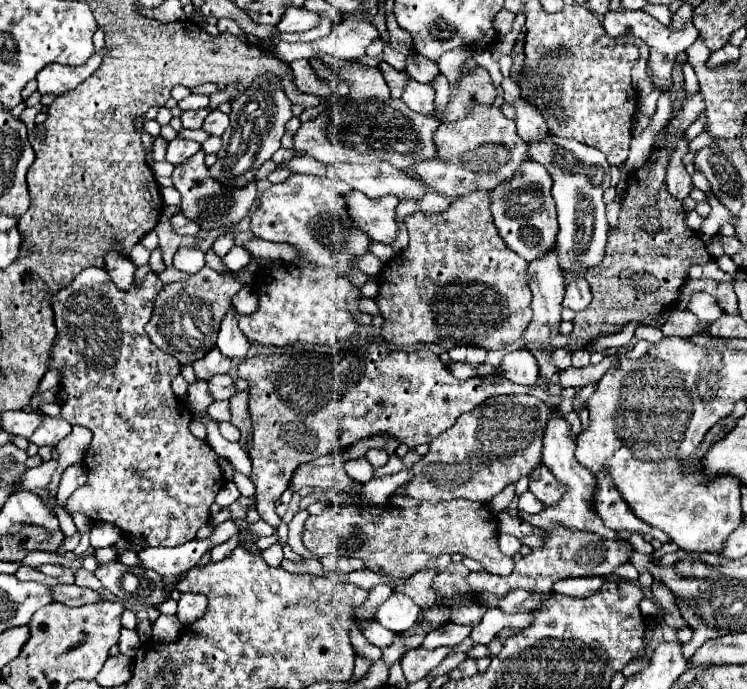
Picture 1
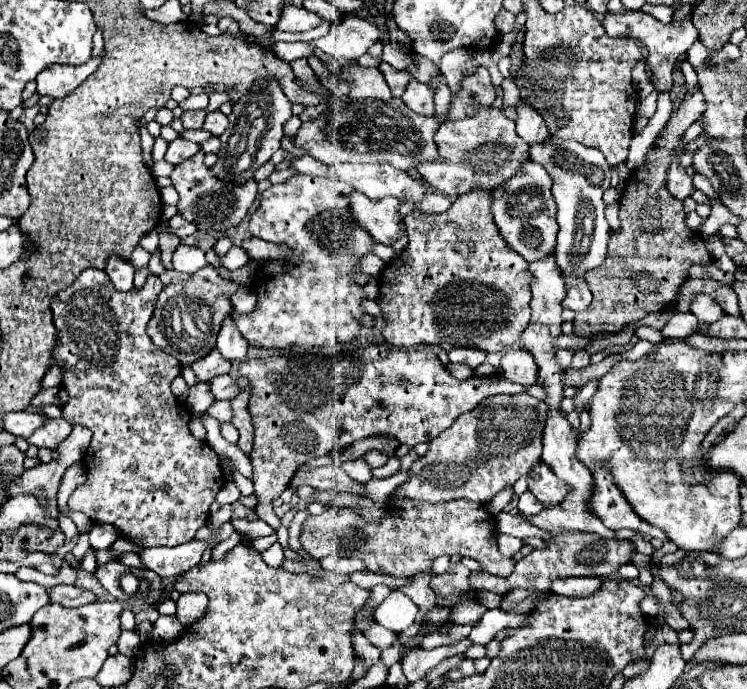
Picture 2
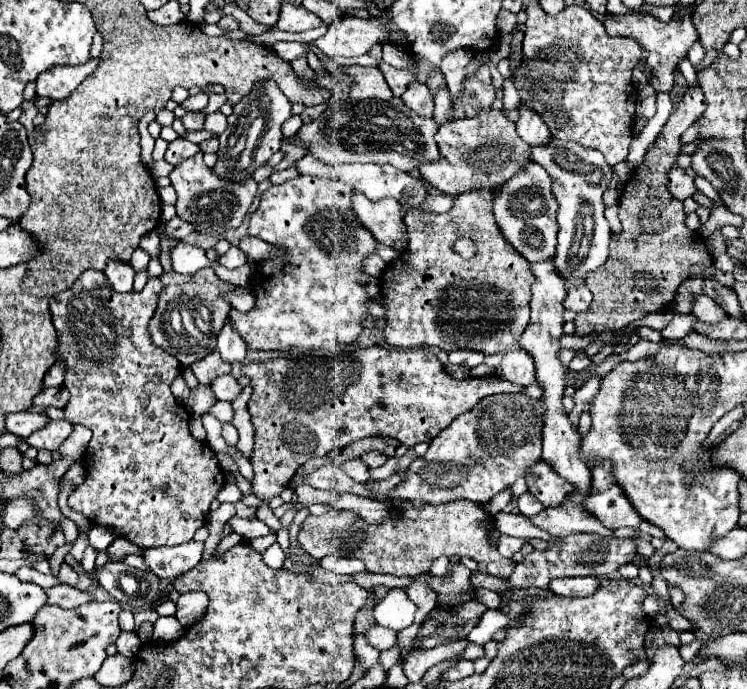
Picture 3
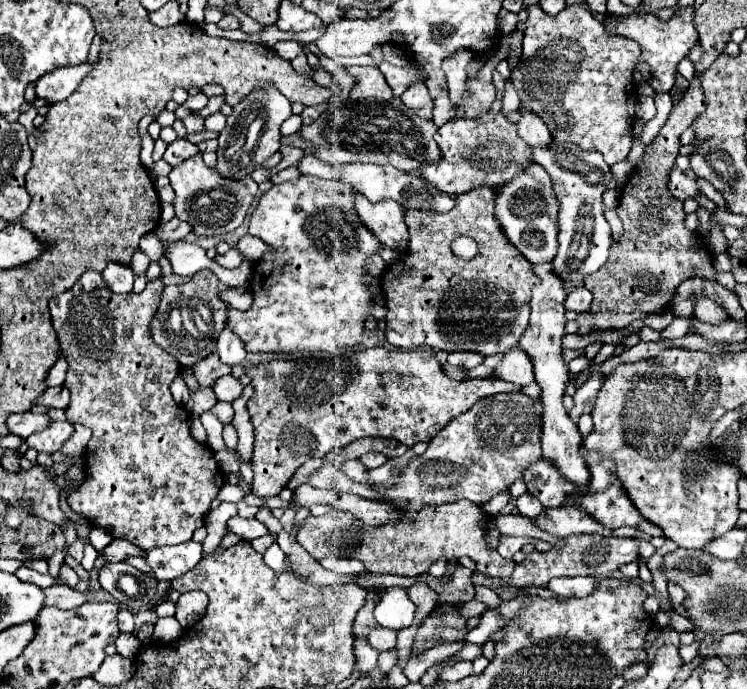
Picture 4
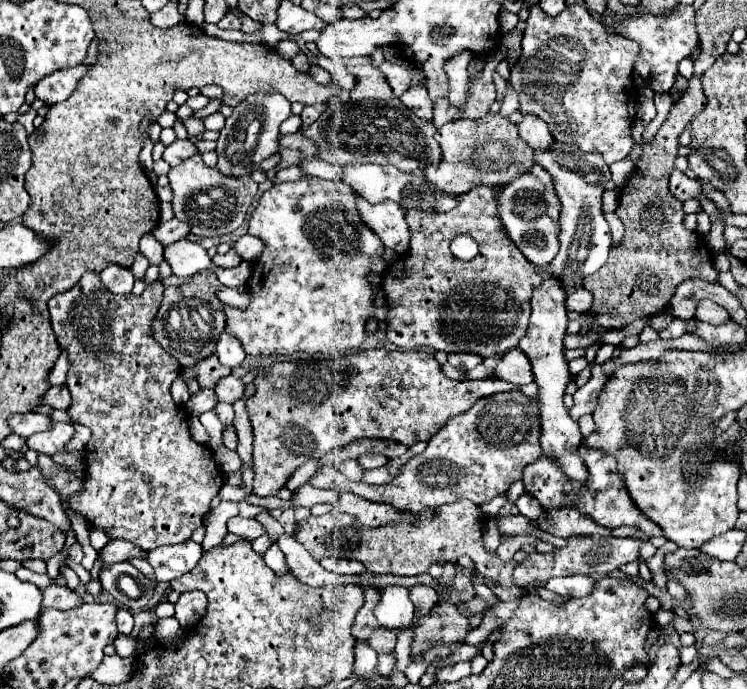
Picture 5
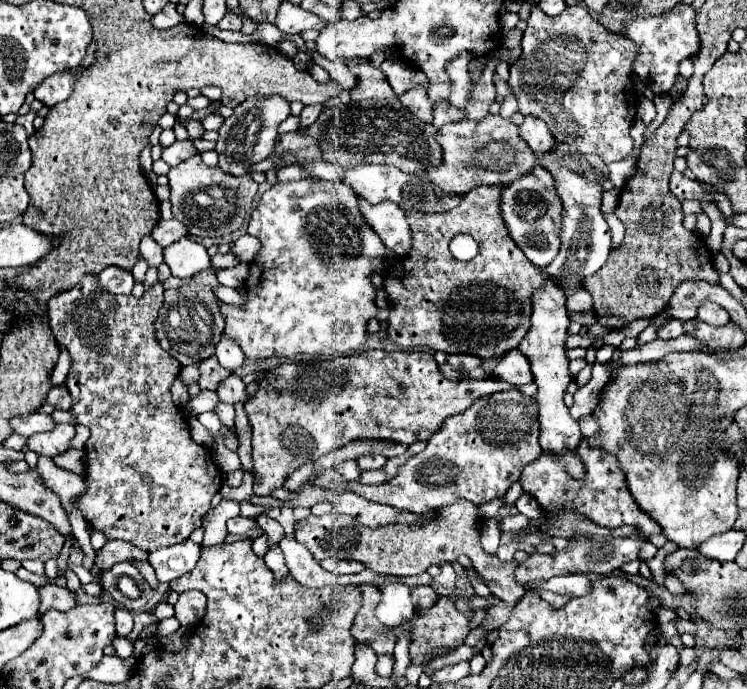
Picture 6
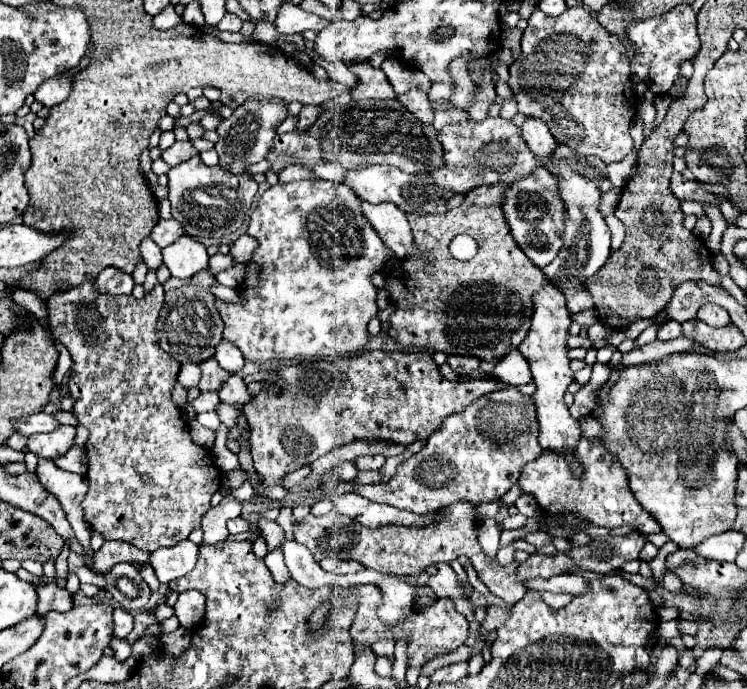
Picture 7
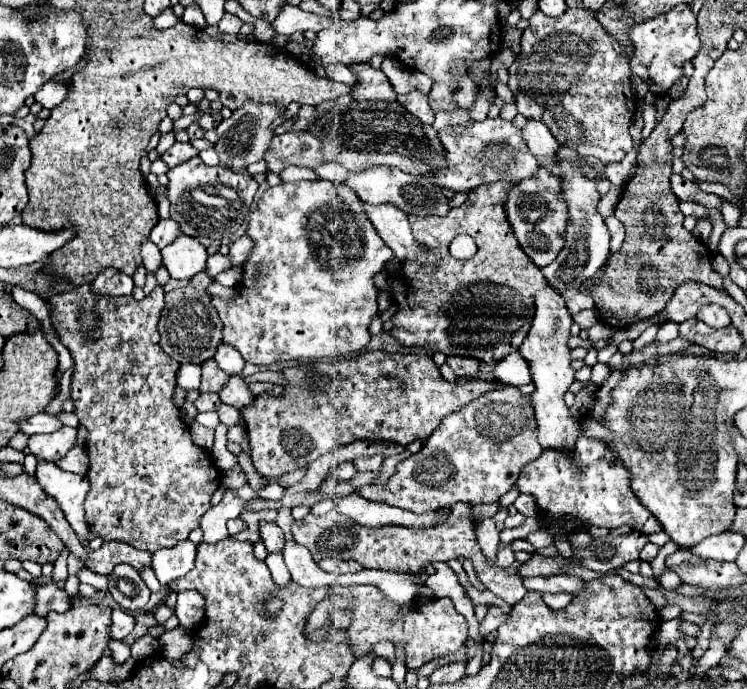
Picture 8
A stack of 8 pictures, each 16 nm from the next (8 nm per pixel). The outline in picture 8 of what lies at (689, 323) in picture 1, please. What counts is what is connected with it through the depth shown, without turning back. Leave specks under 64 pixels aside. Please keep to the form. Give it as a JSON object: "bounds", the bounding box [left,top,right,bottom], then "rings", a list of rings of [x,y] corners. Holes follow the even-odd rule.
{"bounds":[655,322,678,343],"rings":[[[666,322],[660,326],[655,338],[655,342],[666,343],[674,340],[678,336],[678,324],[676,322]]]}

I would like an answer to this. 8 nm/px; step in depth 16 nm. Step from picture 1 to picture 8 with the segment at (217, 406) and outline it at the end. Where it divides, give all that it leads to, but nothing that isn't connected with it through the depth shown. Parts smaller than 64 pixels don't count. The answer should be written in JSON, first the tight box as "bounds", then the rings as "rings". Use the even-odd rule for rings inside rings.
{"bounds":[218,404,240,426],"rings":[[[222,404],[220,410],[218,410],[218,416],[220,416],[220,422],[226,424],[226,426],[238,426],[240,424],[240,412],[232,406]]]}

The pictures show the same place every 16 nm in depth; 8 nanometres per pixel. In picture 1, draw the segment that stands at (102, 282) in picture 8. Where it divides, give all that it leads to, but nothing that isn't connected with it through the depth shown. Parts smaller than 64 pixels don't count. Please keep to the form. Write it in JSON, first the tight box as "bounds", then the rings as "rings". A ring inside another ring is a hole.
{"bounds":[104,251,136,290],"rings":[[[115,251],[108,252],[104,260],[108,274],[110,274],[112,282],[116,284],[116,288],[128,290],[133,283],[136,270],[132,261],[120,256]]]}

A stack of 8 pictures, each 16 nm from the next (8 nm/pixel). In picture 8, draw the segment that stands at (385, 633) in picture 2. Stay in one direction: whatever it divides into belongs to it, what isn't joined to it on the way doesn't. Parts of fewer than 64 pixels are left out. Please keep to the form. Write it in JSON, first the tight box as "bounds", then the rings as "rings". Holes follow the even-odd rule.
{"bounds":[375,641,395,664],"rings":[[[382,641],[375,645],[376,655],[386,658],[390,664],[395,663],[395,647],[390,641]]]}

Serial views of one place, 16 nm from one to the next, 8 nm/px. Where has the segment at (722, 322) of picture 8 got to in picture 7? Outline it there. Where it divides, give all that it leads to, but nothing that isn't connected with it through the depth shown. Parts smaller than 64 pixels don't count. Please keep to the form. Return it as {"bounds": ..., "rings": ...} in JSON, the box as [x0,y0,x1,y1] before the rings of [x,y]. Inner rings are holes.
{"bounds":[698,304,730,328],"rings":[[[704,304],[704,308],[700,308],[700,312],[698,312],[698,320],[706,322],[714,328],[722,328],[722,326],[730,324],[728,312],[716,304]]]}

